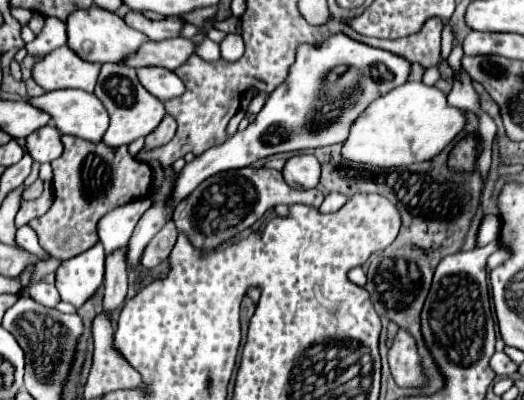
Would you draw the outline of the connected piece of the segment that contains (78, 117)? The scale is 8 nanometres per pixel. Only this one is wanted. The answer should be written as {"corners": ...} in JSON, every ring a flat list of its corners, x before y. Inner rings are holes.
{"corners":[[61,89,31,98,30,102,36,108,40,108,42,112,50,114,50,124,58,128,62,134,82,136,84,140,100,142,102,132,108,128,108,112,106,112,104,104,96,98,96,94,79,89]]}

